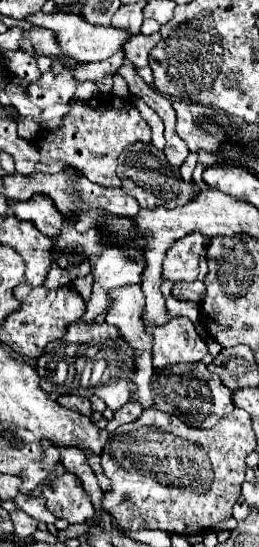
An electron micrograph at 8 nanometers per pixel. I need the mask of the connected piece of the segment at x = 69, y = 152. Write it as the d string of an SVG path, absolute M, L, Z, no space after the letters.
M100 94L90 100L76 100L72 110L62 118L62 126L50 134L50 142L56 142L66 160L90 182L96 182L104 188L116 188L120 186L116 166L122 150L134 142L150 144L152 138L148 122L140 116L130 100L114 94Z

